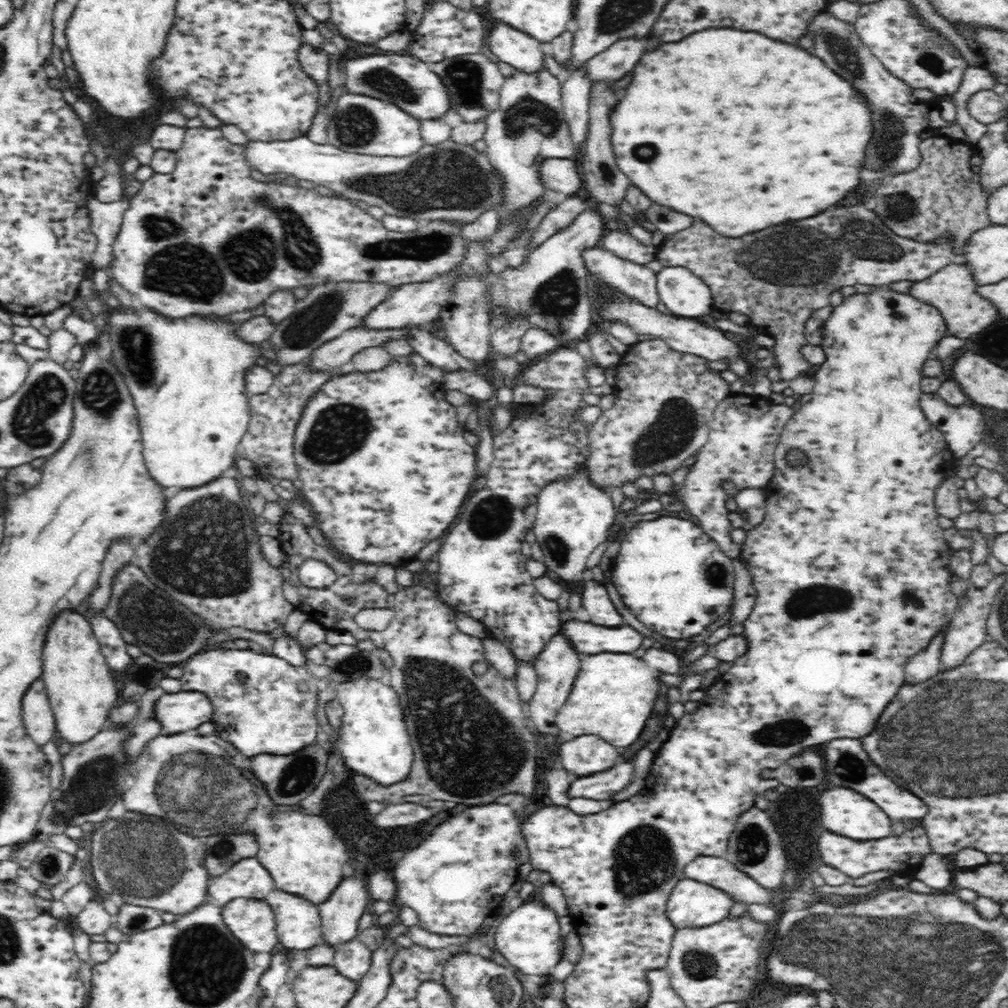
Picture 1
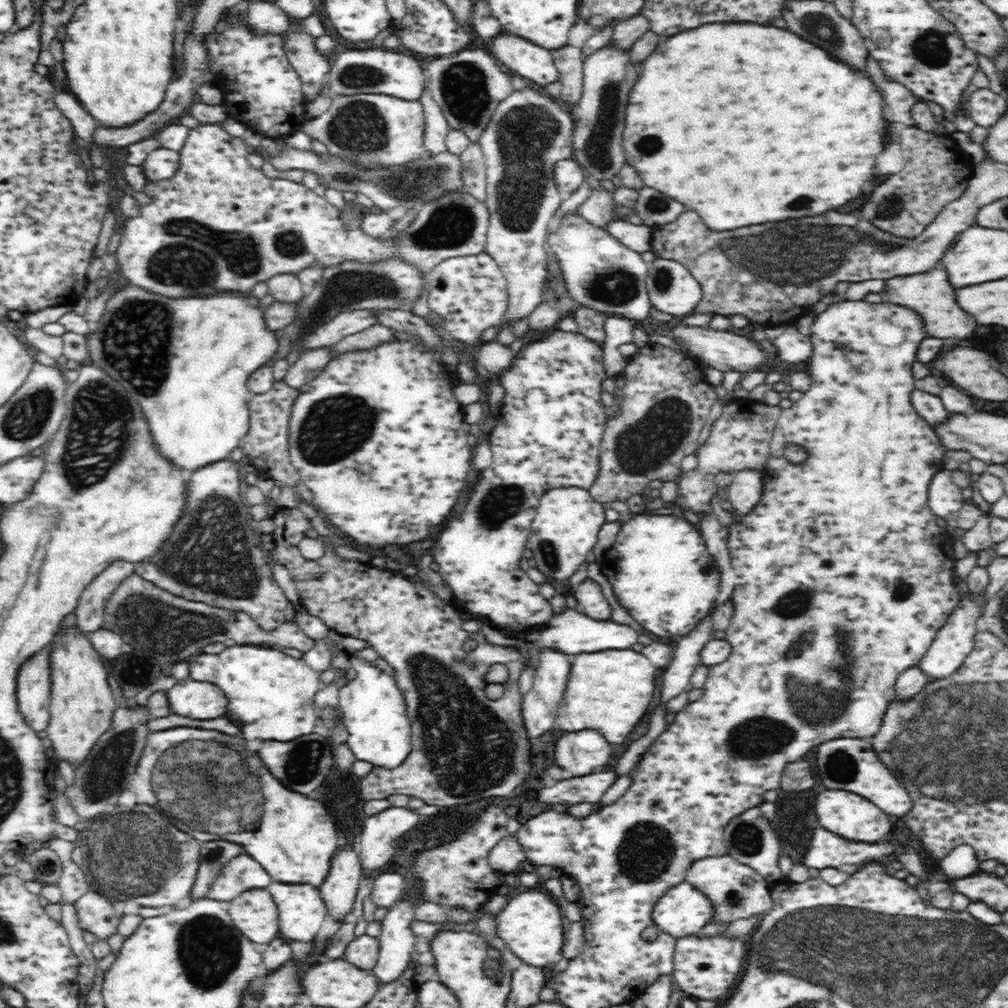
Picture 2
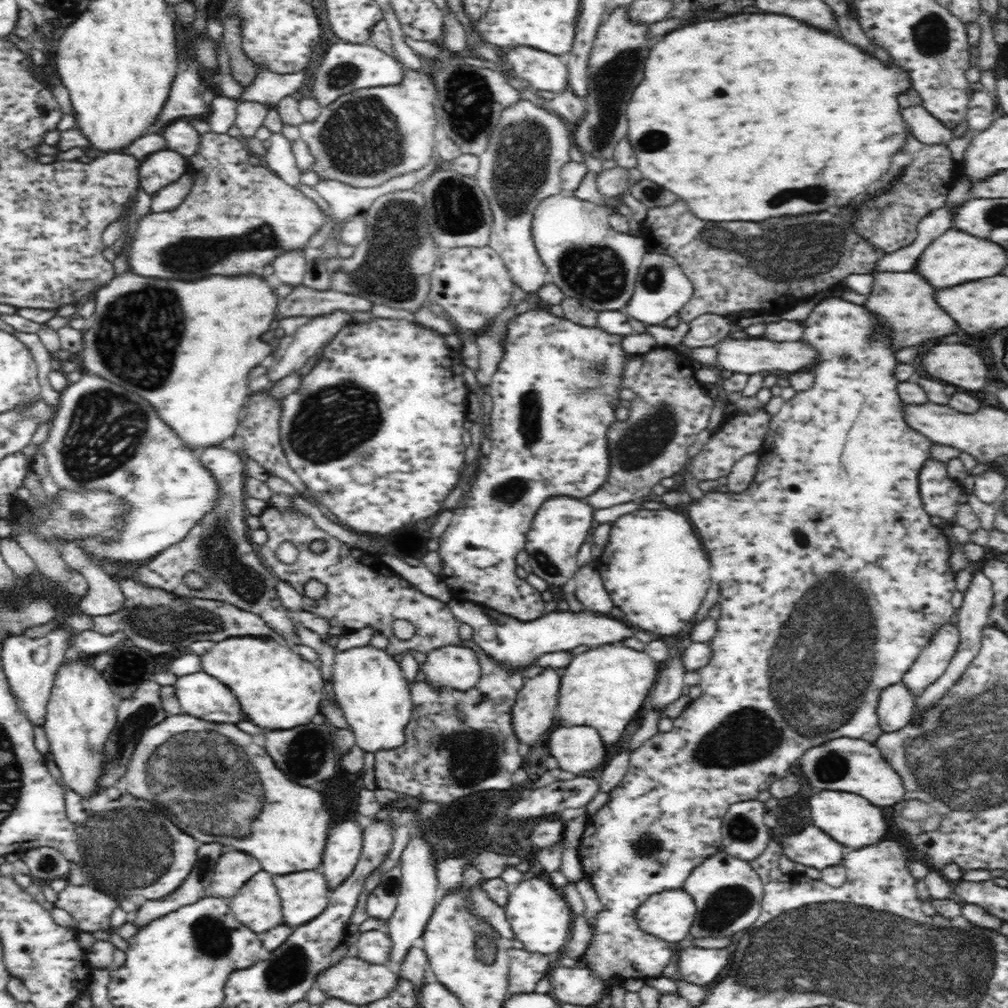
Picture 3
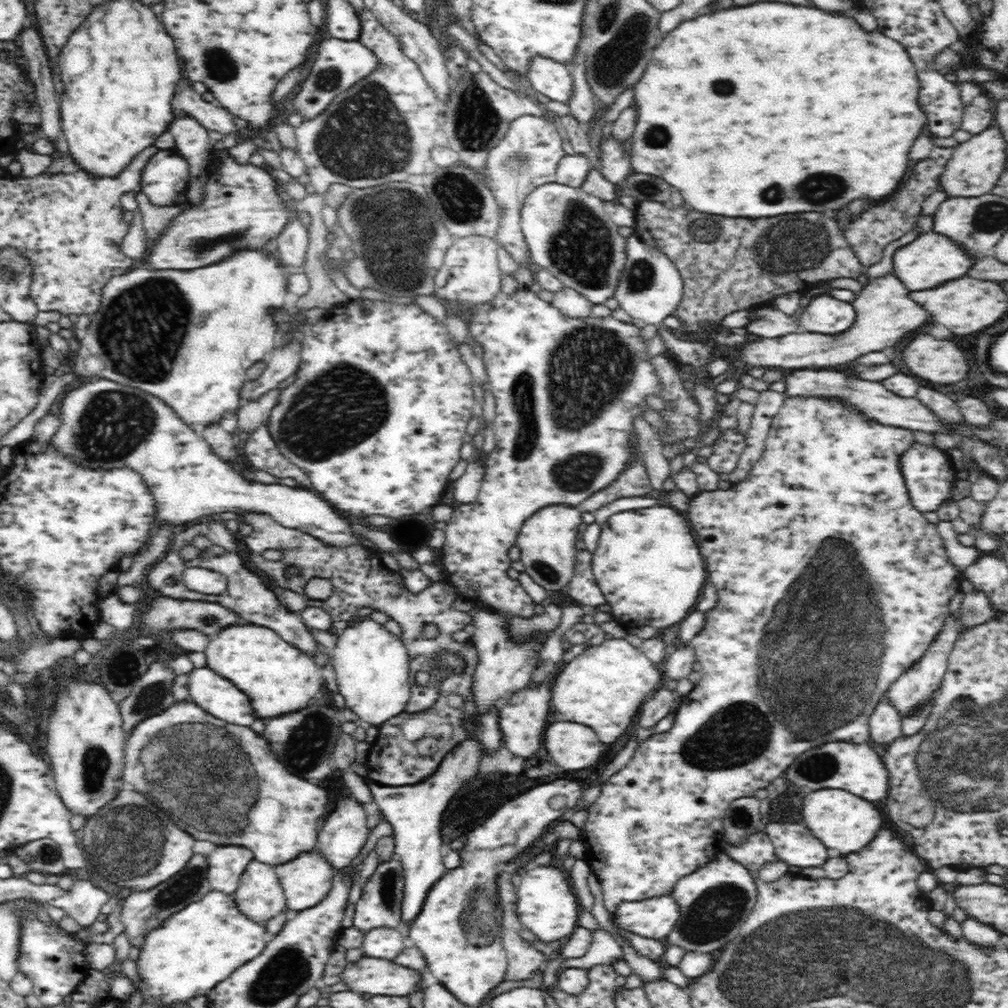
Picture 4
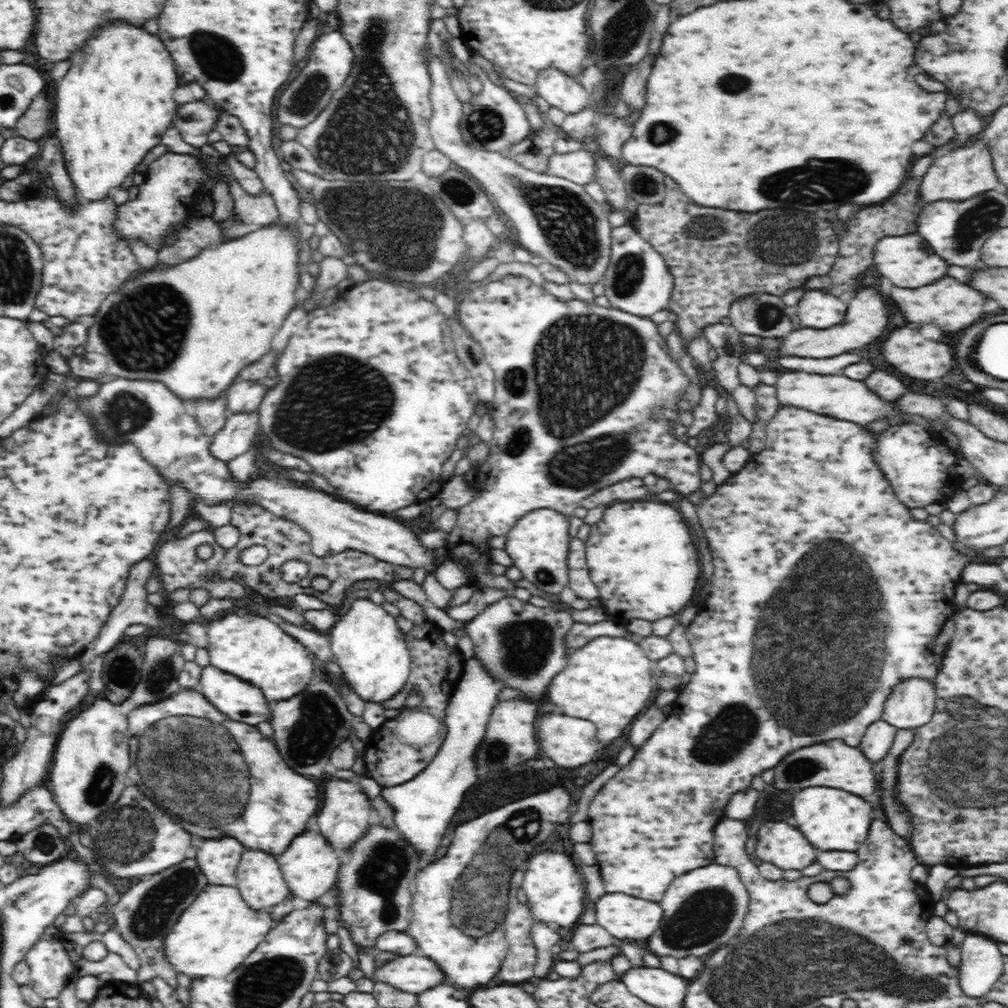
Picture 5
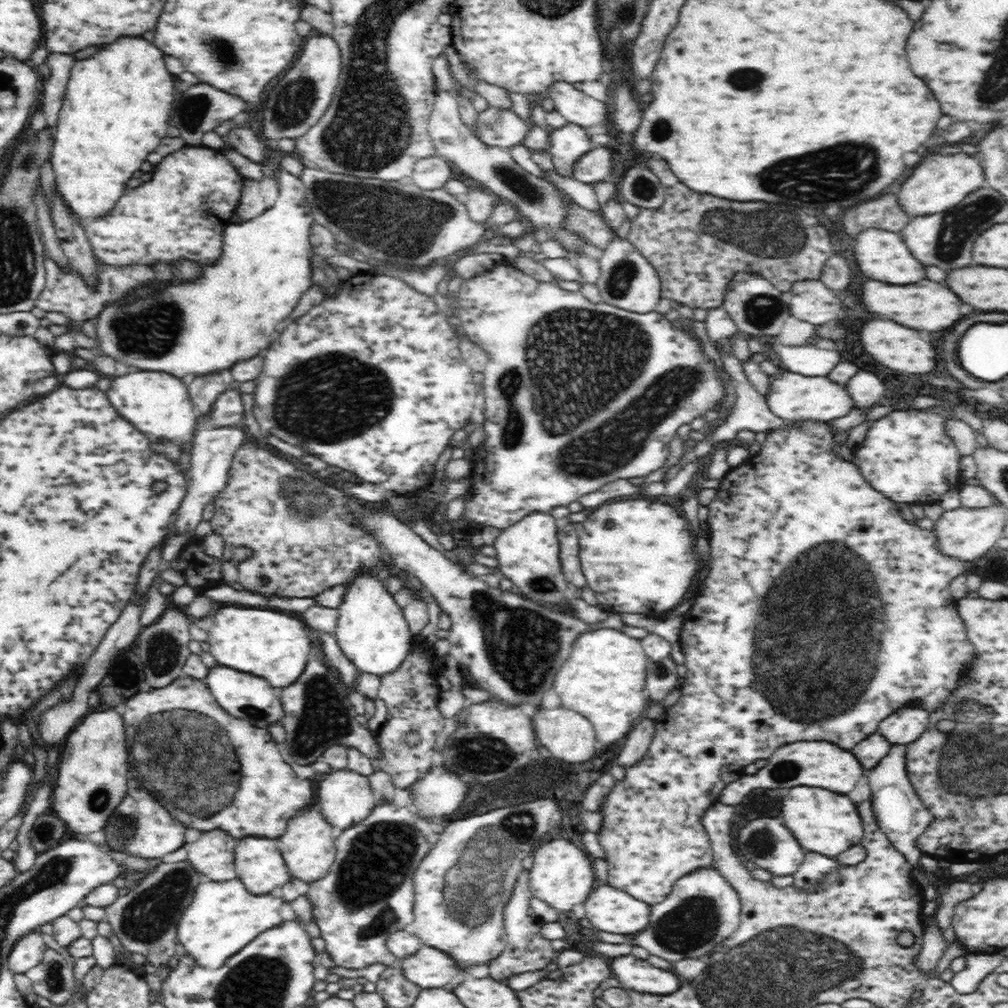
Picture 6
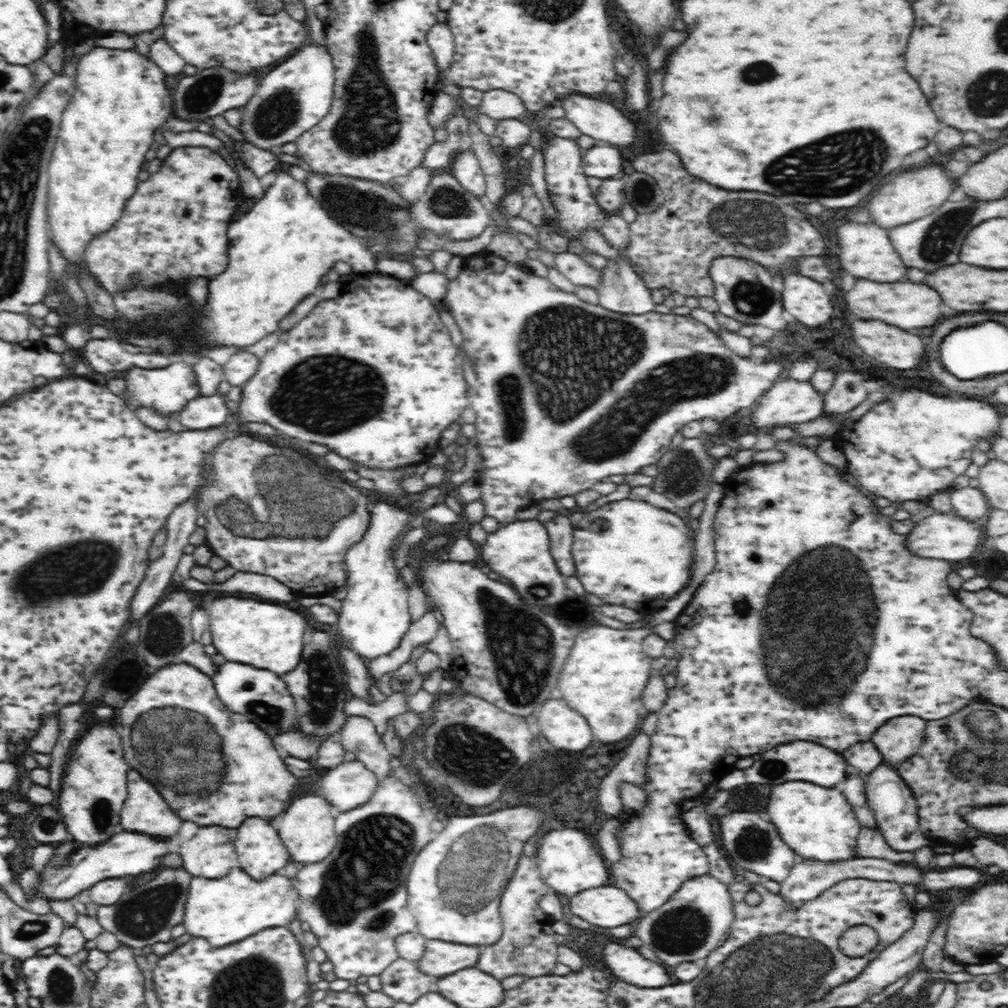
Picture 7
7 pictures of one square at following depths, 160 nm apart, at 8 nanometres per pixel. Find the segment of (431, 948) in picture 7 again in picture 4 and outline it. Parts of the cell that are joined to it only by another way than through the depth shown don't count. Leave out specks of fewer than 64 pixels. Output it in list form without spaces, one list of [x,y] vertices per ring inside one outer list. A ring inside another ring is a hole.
[[[362,956],[357,962],[344,965],[340,980],[356,994],[404,996],[416,989],[419,976],[393,961]]]

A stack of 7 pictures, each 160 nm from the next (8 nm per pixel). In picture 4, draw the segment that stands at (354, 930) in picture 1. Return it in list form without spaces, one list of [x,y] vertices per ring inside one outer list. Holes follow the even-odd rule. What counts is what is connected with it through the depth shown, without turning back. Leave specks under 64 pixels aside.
[[[349,795],[338,800],[334,811],[324,821],[326,822],[318,836],[318,852],[336,873],[352,866],[354,858],[360,854],[368,840],[372,820],[365,814],[363,806]]]

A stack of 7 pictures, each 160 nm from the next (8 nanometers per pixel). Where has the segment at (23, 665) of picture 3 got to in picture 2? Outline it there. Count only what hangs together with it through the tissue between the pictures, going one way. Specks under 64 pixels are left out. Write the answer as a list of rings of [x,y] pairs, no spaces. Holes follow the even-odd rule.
[[[113,560],[96,578],[84,588],[83,596],[76,611],[76,625],[82,632],[90,634],[103,626],[107,601],[116,587],[134,573],[135,563]],[[51,644],[20,668],[16,688],[19,711],[34,732],[46,732],[50,724],[50,671],[48,652]]]

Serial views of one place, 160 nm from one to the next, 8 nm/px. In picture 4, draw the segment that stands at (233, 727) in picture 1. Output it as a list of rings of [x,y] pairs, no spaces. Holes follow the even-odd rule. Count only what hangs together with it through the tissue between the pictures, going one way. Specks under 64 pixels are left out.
[[[251,623],[224,628],[213,636],[205,650],[206,667],[242,690],[258,718],[280,718],[310,706],[322,688],[323,679],[314,658],[284,642],[269,628]]]

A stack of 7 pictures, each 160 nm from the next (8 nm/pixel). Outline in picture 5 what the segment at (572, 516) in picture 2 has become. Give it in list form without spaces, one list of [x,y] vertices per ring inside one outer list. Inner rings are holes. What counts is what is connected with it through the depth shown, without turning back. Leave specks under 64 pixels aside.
[[[538,509],[524,515],[507,534],[506,552],[522,576],[536,588],[557,598],[568,584],[568,554],[570,552],[569,515]]]

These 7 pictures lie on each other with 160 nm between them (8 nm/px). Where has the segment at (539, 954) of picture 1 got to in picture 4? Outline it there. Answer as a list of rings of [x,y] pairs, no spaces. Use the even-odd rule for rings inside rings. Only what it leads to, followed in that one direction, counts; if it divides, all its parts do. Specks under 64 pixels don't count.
[[[537,866],[528,872],[521,872],[522,884],[515,887],[517,901],[516,914],[518,922],[522,926],[523,932],[528,938],[536,938],[537,941],[548,944],[548,942],[556,942],[563,938],[568,938],[574,933],[574,929],[578,926],[577,920],[580,911],[577,896],[571,890],[570,879],[568,873],[561,871],[553,866]]]

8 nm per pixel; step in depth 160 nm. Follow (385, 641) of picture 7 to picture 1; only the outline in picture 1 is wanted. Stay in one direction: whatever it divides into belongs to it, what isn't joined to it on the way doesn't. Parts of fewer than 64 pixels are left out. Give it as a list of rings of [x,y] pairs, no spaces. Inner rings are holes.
[[[360,678],[344,683],[340,679],[336,698],[343,706],[343,717],[332,747],[346,768],[384,788],[406,780],[414,764],[414,750],[397,692],[387,681]]]

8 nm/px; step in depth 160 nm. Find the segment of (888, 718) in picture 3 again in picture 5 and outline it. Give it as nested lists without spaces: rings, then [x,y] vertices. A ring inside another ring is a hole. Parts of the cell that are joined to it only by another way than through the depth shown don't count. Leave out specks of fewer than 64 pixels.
[[[880,718],[871,722],[858,747],[872,762],[878,762],[888,754],[899,728]]]

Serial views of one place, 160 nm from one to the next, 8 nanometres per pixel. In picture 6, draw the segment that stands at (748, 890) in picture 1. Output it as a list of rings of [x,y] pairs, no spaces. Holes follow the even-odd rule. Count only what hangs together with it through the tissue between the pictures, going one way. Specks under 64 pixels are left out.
[[[712,867],[700,868],[681,876],[663,901],[652,905],[652,914],[648,928],[640,935],[629,936],[630,944],[646,948],[649,954],[660,956],[672,964],[683,958],[706,958],[710,950],[714,950],[740,926],[743,904],[739,892],[722,873]]]

